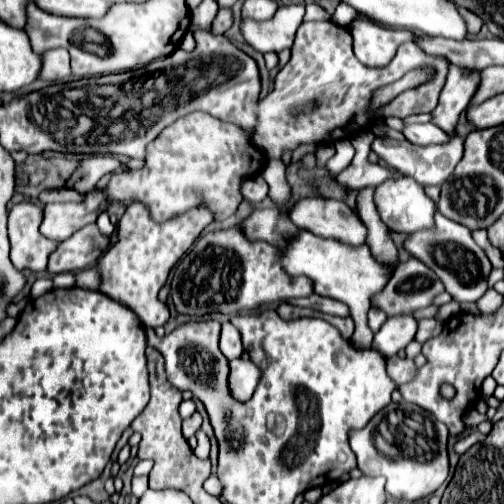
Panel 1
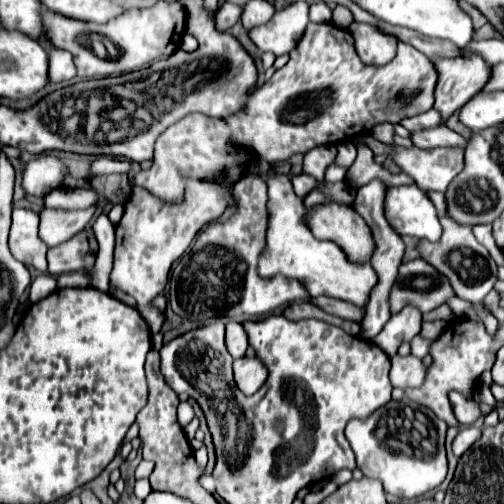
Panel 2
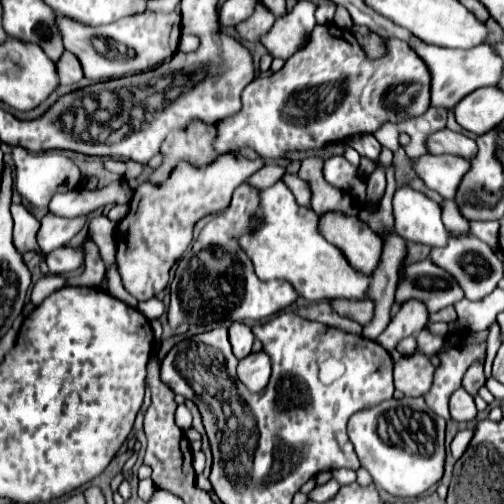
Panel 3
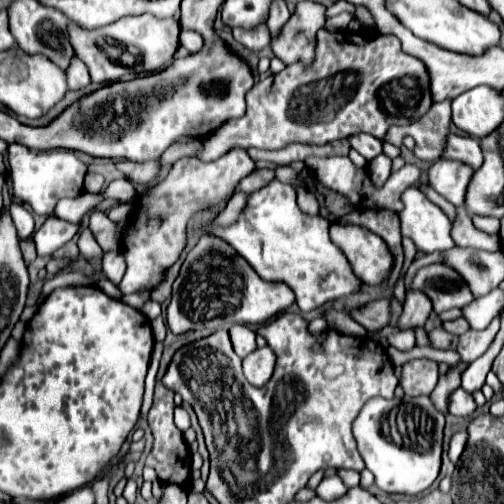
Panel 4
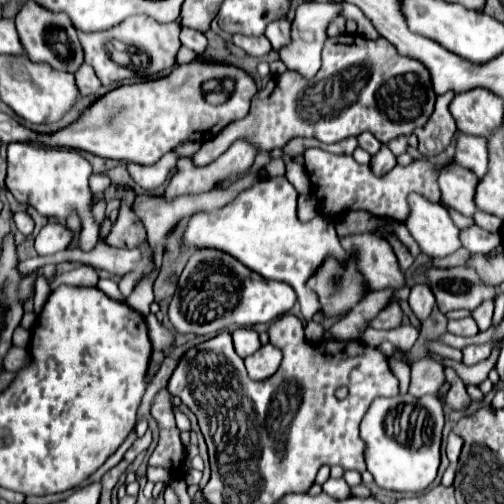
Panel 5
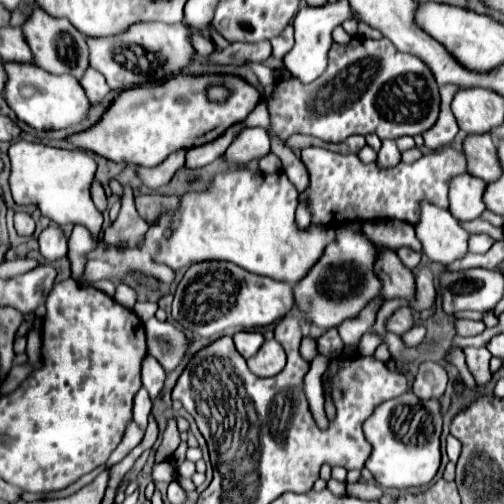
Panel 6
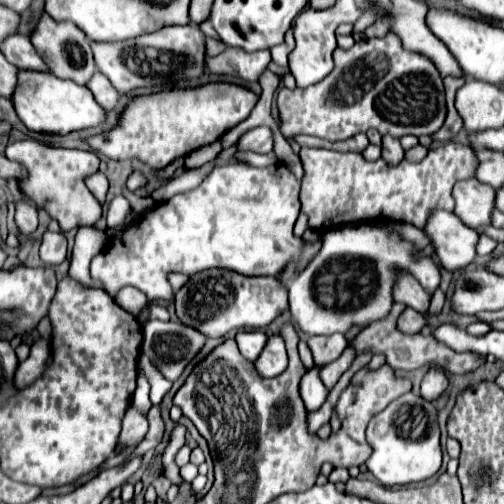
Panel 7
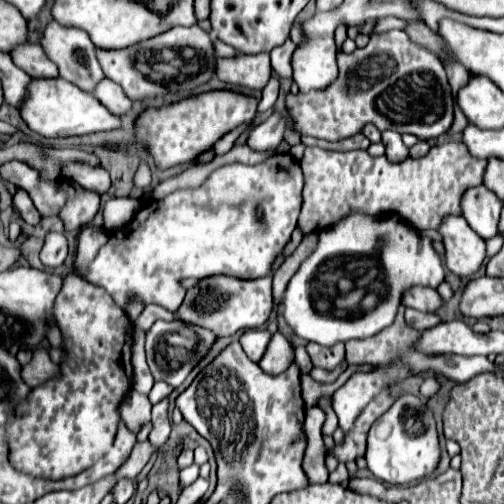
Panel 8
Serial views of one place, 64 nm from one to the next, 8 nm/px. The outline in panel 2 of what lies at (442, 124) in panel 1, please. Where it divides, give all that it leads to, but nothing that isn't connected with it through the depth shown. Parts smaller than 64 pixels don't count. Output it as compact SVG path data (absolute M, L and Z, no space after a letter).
M432 58L440 74L436 86L436 104L444 124L464 106L474 94L478 94L490 80L490 66L480 58Z

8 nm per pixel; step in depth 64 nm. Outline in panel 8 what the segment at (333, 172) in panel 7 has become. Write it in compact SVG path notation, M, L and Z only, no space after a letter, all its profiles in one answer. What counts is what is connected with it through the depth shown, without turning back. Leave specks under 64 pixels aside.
M444 142L430 148L424 158L406 158L400 164L390 162L386 156L372 158L366 150L332 152L312 146L304 150L300 166L304 172L304 204L298 226L304 234L330 228L340 216L348 216L352 208L368 214L392 212L414 228L436 230L442 216L460 214L462 192L482 184L486 160L476 160L460 142Z

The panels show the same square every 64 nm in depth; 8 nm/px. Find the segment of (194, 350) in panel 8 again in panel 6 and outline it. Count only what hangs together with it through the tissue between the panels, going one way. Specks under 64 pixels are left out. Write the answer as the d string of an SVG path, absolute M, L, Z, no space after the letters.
M156 316L146 320L144 328L148 340L148 354L152 354L166 372L174 370L180 364L184 350L188 348L184 332L170 322L160 322Z

